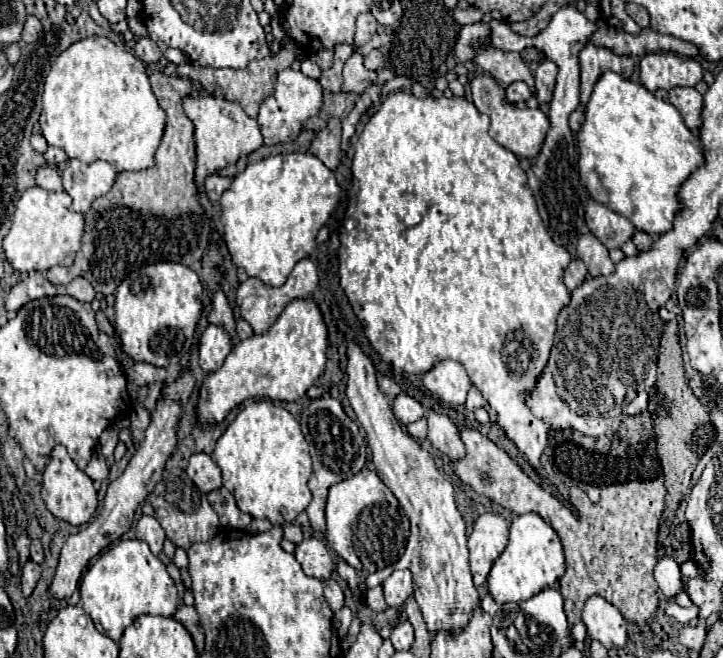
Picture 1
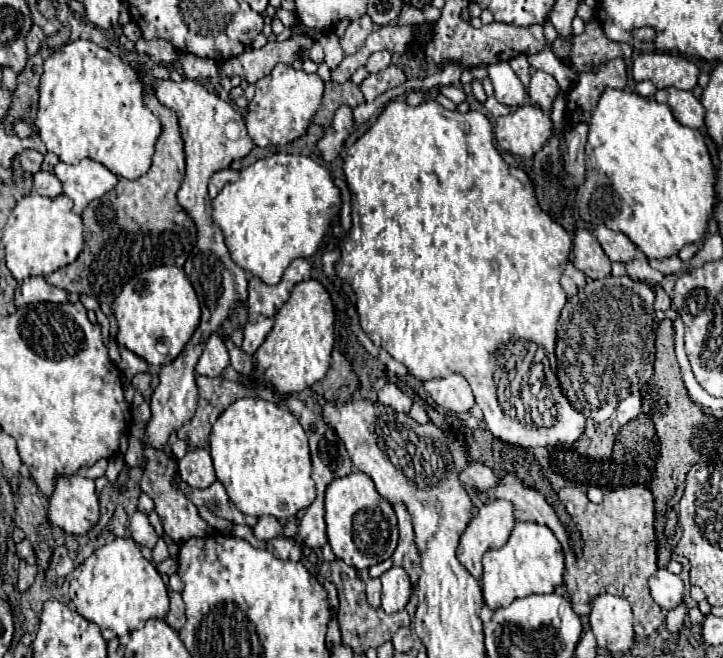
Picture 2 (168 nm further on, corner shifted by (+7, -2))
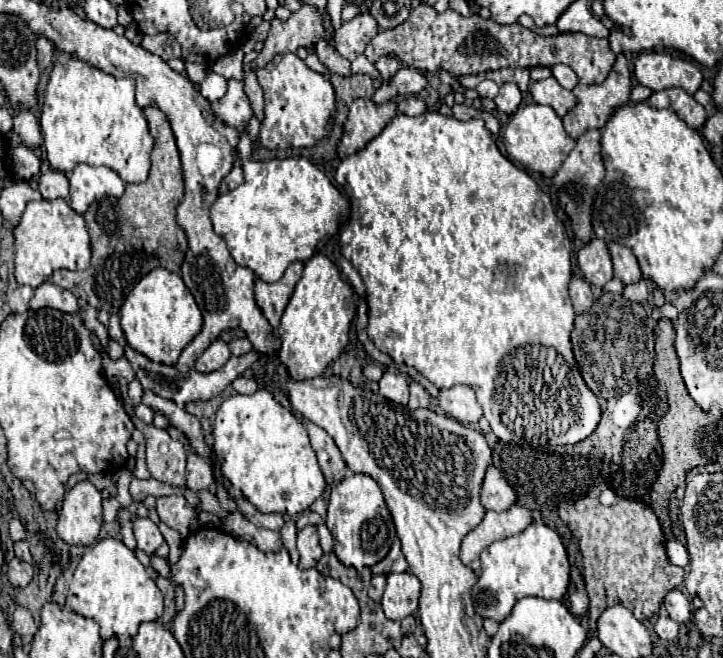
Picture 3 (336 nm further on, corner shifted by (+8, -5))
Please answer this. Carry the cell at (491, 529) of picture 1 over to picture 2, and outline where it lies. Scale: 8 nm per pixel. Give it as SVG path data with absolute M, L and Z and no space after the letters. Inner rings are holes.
M490 501L480 507L460 537L456 557L462 567L476 579L482 577L482 557L490 549L502 547L516 523L514 507L508 501Z

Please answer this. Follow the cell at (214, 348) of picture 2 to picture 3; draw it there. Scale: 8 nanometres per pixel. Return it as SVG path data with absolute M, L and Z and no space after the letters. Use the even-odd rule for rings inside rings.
M215 340L215 342L197 358L195 370L197 370L197 372L213 372L213 370L219 370L229 358L231 358L231 350L229 350L227 342Z

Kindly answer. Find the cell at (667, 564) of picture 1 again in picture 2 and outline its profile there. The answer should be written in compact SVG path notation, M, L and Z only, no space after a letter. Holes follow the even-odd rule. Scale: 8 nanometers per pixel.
M660 567L652 577L650 577L650 591L652 599L662 607L662 609L672 609L676 607L682 597L684 597L684 583L678 575L670 573L668 569Z

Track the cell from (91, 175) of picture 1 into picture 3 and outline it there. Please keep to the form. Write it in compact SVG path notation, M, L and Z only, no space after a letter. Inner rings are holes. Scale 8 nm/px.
M79 164L67 176L71 182L71 208L77 214L83 214L93 200L101 200L105 196L121 198L125 192L125 182L107 166L95 168Z

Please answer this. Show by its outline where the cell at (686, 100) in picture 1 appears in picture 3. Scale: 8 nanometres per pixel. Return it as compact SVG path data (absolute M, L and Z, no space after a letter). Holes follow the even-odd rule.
M667 88L665 92L671 100L671 108L675 110L675 114L689 128L701 128L705 124L707 112L699 102L695 102L695 98L691 94L687 94L683 88Z

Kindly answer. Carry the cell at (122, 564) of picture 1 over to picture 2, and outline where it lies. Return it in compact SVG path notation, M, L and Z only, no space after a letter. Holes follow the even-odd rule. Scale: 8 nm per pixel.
M120 539L96 549L70 579L70 599L76 611L94 621L106 639L122 637L132 629L140 629L148 619L164 619L168 613L168 589L152 565L144 559L140 547L132 539Z

